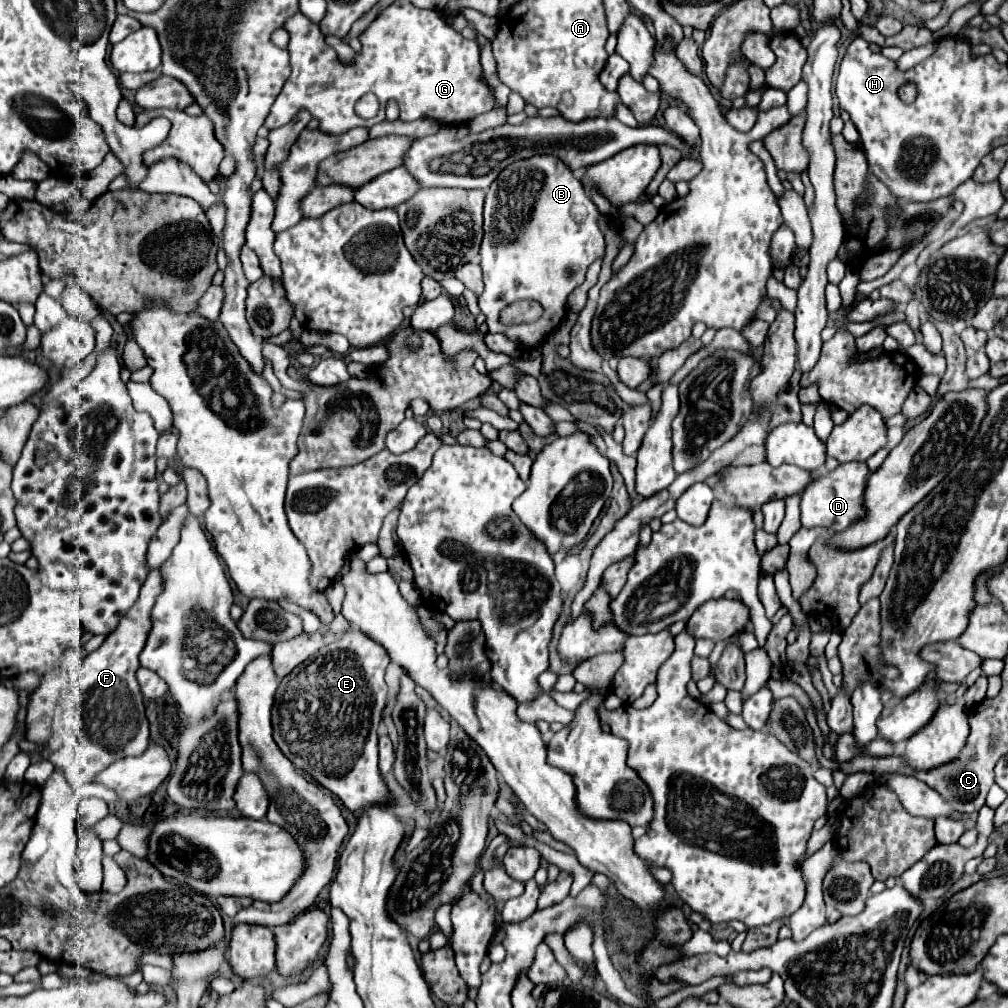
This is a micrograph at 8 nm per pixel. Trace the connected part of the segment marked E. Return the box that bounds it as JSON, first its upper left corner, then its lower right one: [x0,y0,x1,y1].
[273,630,389,810]

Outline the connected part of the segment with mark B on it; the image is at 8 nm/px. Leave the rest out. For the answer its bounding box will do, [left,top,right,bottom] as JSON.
[479,156,605,350]

